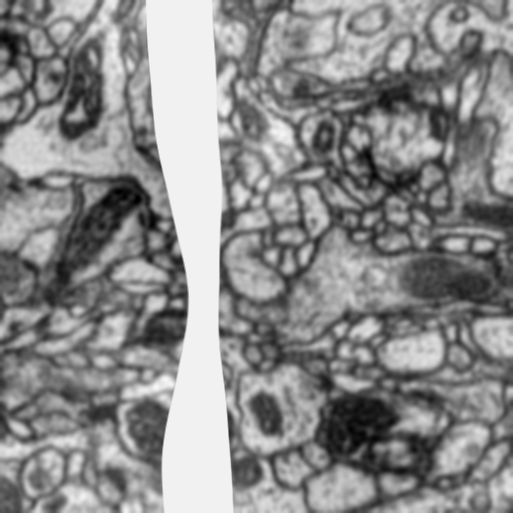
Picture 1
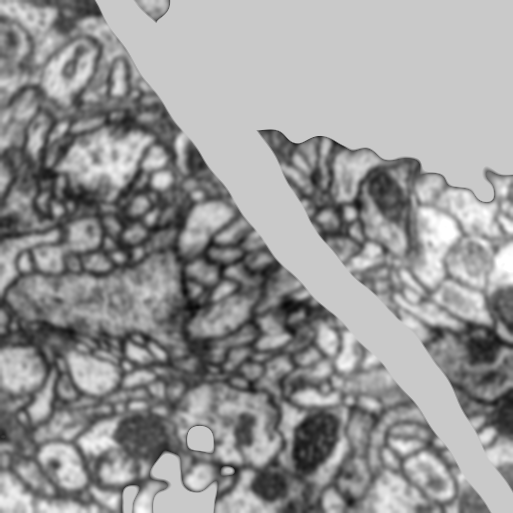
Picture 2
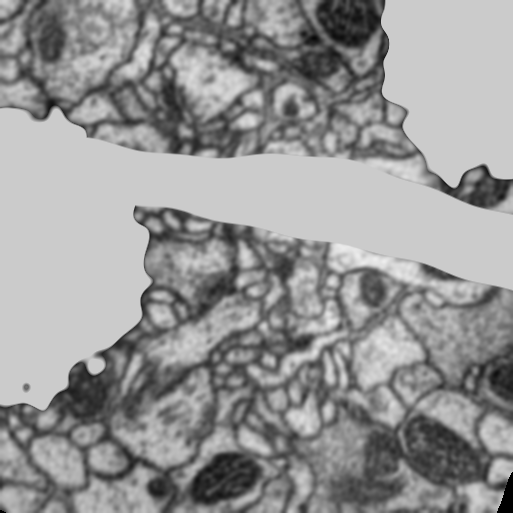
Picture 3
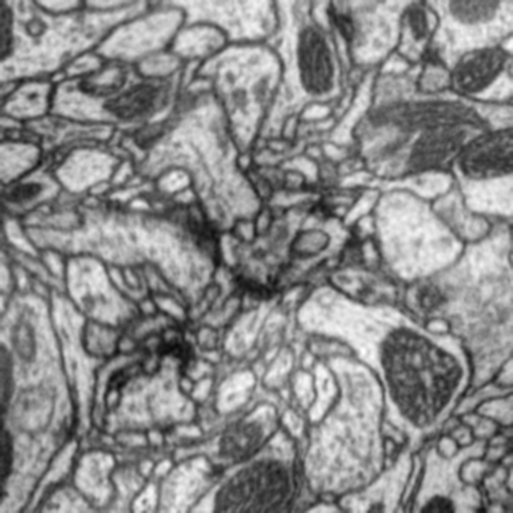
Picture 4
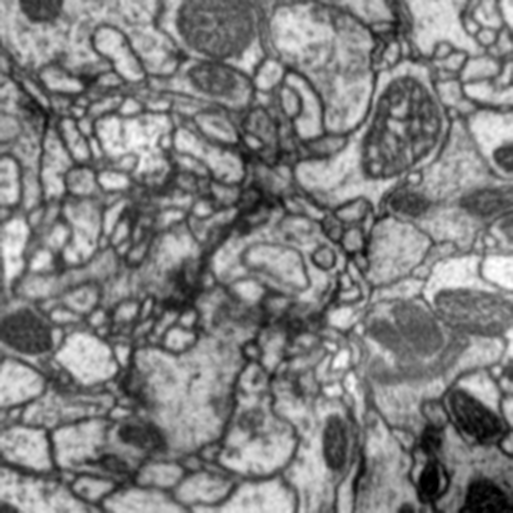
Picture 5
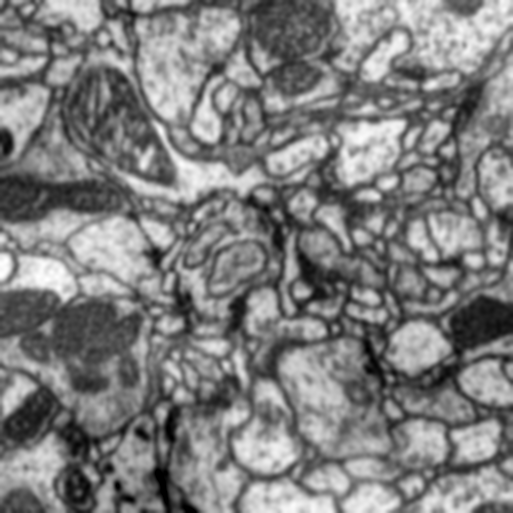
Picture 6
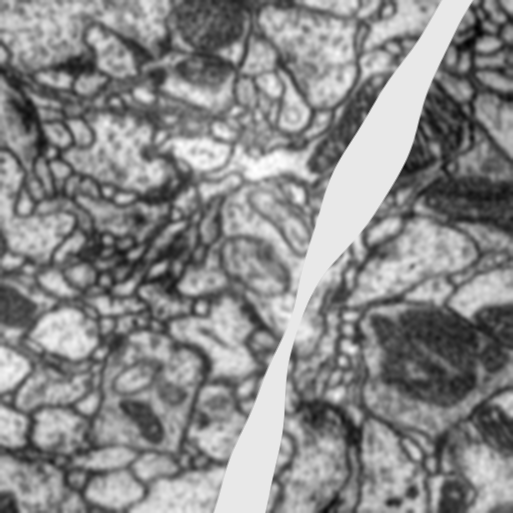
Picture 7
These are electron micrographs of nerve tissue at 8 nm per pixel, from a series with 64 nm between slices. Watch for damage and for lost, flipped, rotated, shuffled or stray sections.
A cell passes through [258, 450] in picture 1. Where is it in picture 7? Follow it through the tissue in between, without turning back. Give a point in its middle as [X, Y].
[222, 433]

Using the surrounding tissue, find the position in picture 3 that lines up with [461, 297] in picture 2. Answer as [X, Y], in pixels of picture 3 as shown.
[386, 407]

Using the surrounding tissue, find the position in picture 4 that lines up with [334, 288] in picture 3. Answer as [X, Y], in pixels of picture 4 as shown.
[329, 265]

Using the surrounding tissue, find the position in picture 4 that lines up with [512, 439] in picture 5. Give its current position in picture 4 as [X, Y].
[511, 50]

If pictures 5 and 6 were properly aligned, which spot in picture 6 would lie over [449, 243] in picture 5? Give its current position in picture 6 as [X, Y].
[47, 242]

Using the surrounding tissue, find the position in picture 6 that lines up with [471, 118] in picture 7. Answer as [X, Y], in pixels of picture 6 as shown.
[62, 106]

